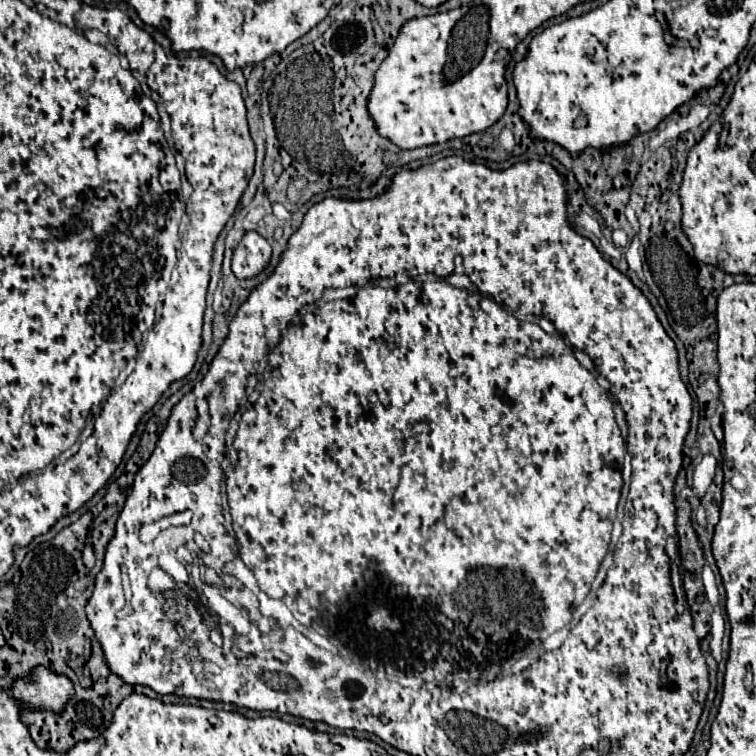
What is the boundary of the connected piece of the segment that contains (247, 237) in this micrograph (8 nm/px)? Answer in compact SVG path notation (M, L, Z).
M247 231L233 253L233 273L237 279L259 275L271 259L271 245L255 231Z

